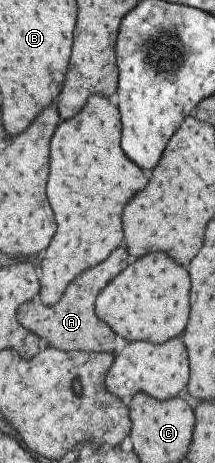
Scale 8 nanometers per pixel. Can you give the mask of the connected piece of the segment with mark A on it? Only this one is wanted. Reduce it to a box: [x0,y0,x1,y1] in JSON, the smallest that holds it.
[16,243,127,351]

